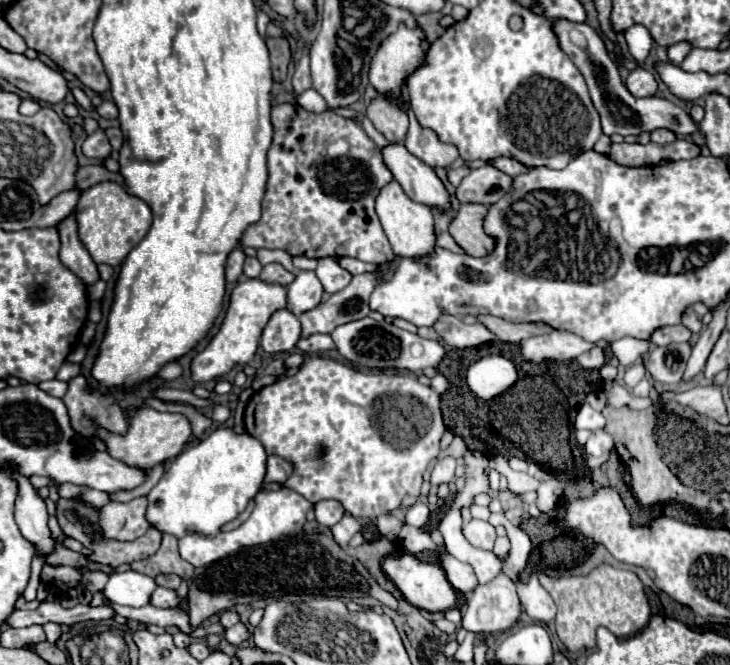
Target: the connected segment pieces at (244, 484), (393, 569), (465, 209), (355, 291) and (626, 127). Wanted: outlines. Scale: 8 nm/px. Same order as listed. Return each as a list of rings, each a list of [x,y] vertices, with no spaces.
[[[226,426],[216,428],[206,440],[180,452],[166,468],[160,482],[148,494],[148,522],[176,538],[188,532],[214,536],[222,524],[244,512],[256,492],[262,490],[266,460],[264,444],[252,434],[236,434]]]
[[[402,552],[402,554],[386,556],[382,562],[382,570],[384,570],[384,574],[392,576],[392,582],[396,584],[396,588],[402,592],[402,596],[410,604],[414,604],[422,610],[432,610],[432,612],[446,612],[450,608],[456,608],[456,592],[454,592],[452,584],[448,582],[442,566],[422,562],[414,554]]]
[[[460,204],[448,226],[450,236],[470,256],[486,256],[494,248],[494,240],[482,228],[484,212],[486,208],[482,204]]]
[[[394,256],[394,260],[380,264],[380,266],[378,266],[378,272],[374,272],[374,274],[372,274],[372,272],[364,272],[364,274],[358,274],[358,276],[352,276],[350,284],[348,284],[344,290],[332,294],[332,296],[328,298],[328,302],[318,304],[316,308],[312,308],[312,310],[300,314],[302,336],[306,338],[306,336],[312,336],[312,334],[316,334],[316,332],[328,332],[328,334],[330,334],[330,332],[332,332],[336,326],[340,326],[340,324],[346,324],[346,322],[352,322],[352,320],[366,318],[366,316],[370,314],[368,298],[370,298],[372,290],[376,288],[376,284],[380,284],[380,282],[388,276],[390,268],[398,266],[398,262],[400,262],[400,256]]]
[[[558,20],[558,22],[554,22],[554,34],[558,36],[564,52],[570,56],[570,60],[580,68],[582,76],[586,78],[592,102],[602,118],[604,134],[608,134],[608,136],[612,136],[612,134],[638,136],[640,132],[652,132],[656,128],[668,128],[674,134],[684,134],[684,136],[694,134],[694,132],[702,134],[700,124],[694,122],[686,110],[668,102],[666,98],[658,98],[658,96],[634,98],[628,92],[628,88],[622,84],[616,62],[608,56],[608,50],[604,46],[602,38],[588,24],[574,24],[574,22],[566,22],[566,20]]]

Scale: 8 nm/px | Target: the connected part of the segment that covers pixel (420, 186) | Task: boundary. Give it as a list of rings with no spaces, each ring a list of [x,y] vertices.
[[[388,144],[382,148],[382,158],[394,180],[400,182],[404,192],[420,204],[448,208],[448,192],[436,172],[420,158],[410,154],[404,144]]]

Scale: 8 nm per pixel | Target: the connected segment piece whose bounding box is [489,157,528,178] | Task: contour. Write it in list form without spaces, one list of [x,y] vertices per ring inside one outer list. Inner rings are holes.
[[[498,157],[496,160],[489,161],[494,168],[498,168],[498,170],[502,170],[504,174],[508,174],[508,176],[518,176],[520,172],[526,172],[528,168],[524,166],[524,164],[520,164],[520,162],[516,162],[516,160],[512,160],[512,158],[508,157]]]

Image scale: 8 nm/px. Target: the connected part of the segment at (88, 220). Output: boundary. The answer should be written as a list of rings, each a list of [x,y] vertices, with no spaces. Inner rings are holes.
[[[100,182],[80,194],[78,206],[76,206],[76,220],[78,220],[78,232],[80,240],[90,252],[92,260],[96,264],[110,264],[120,266],[122,260],[128,256],[128,252],[140,244],[140,240],[146,236],[152,224],[152,212],[150,208],[136,196],[130,196],[124,186],[116,182]]]

